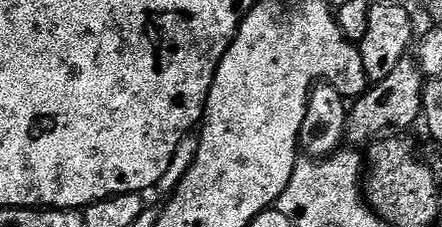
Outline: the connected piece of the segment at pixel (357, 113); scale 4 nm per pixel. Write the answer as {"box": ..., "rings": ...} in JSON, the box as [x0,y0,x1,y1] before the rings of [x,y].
{"box":[347,58,426,146],"rings":[[[406,58],[398,62],[398,66],[394,66],[388,77],[375,81],[364,95],[357,96],[351,101],[347,143],[352,146],[364,146],[400,130],[396,128],[408,128],[415,120],[419,121],[424,111],[425,83],[426,77],[415,59]]]}

